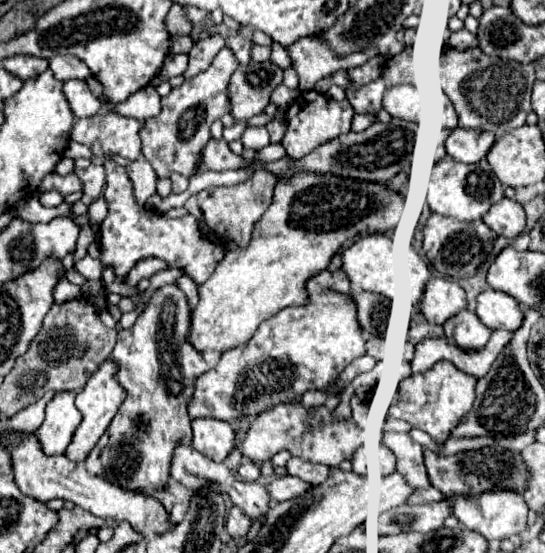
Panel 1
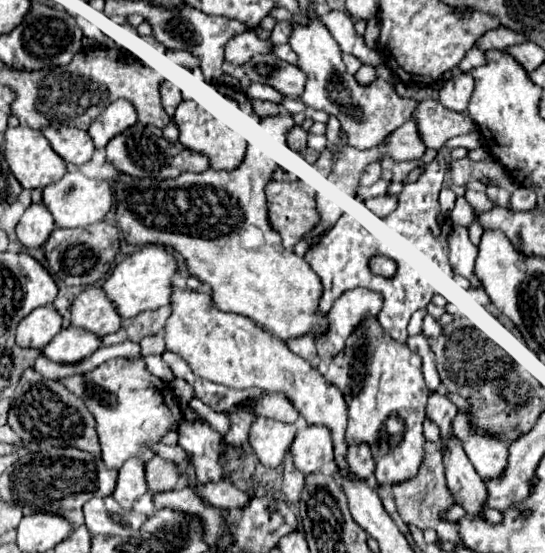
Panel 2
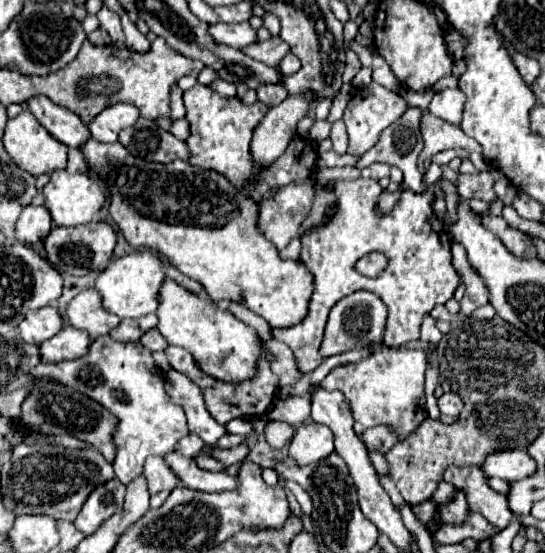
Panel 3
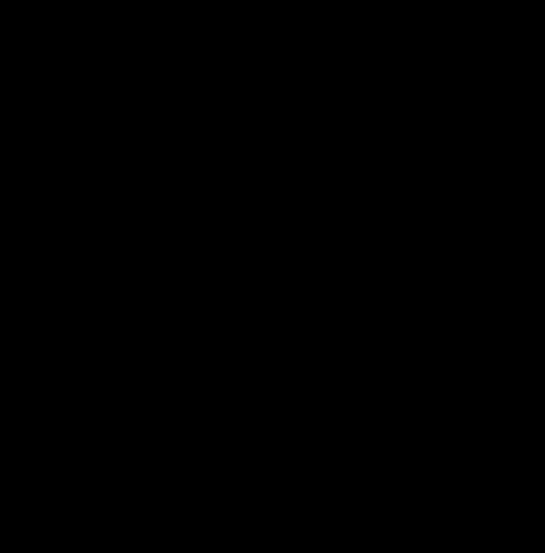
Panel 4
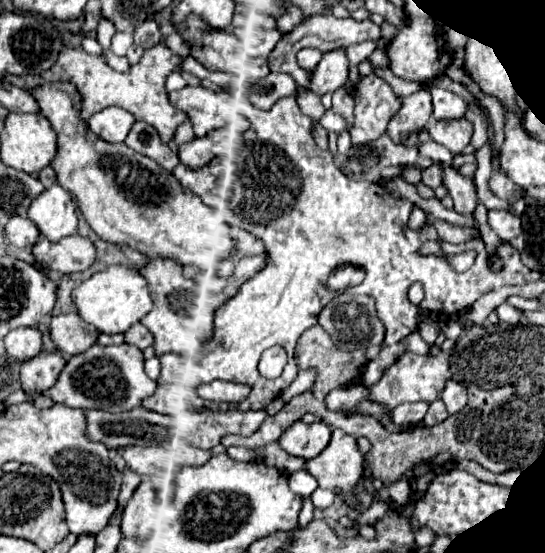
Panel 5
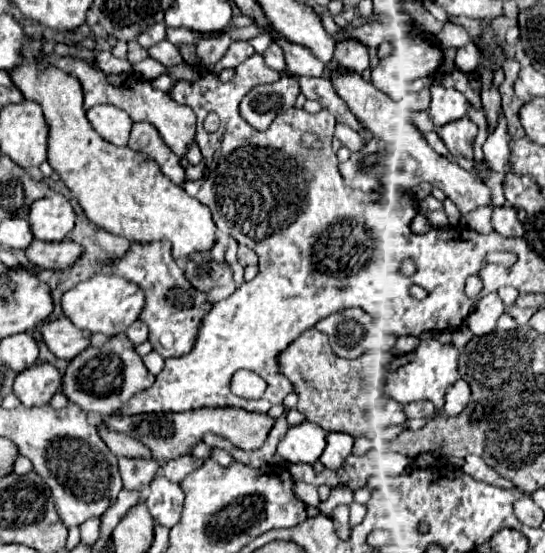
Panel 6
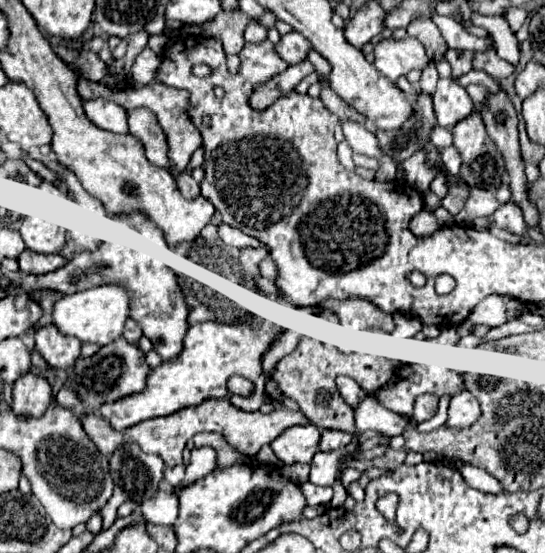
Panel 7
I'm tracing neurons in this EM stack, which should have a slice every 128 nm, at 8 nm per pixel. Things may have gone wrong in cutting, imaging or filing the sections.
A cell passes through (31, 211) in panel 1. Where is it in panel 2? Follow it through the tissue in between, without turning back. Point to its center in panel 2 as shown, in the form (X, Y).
(522, 199)

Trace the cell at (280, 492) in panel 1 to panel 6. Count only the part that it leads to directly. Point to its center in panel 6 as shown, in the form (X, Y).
(125, 447)

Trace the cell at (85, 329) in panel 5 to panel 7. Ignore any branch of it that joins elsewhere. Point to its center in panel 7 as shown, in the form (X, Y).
(61, 352)

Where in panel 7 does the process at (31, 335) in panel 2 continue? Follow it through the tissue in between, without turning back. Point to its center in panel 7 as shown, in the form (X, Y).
(8, 358)

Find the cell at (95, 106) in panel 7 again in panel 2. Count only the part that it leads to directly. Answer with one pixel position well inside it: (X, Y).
(120, 116)

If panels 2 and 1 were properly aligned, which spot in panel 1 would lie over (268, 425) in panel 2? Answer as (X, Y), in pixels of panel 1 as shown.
(265, 420)

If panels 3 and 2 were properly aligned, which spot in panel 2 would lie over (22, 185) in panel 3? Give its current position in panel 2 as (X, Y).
(18, 190)

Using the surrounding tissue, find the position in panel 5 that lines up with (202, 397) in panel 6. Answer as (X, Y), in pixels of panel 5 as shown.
(203, 388)

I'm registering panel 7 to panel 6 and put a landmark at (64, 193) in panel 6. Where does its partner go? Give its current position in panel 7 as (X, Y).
(67, 178)

